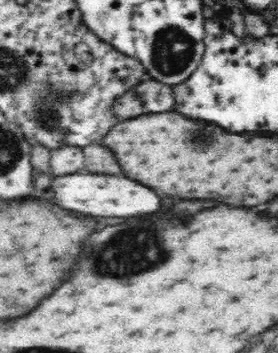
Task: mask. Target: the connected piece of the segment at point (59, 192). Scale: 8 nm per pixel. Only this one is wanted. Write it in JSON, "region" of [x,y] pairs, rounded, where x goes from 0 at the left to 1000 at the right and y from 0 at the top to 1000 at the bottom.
{"region":[[[266,490],[187,507],[187,541],[216,586],[288,598],[331,615],[489,615],[532,609],[583,592],[583,564],[532,530],[496,513],[417,501],[417,496],[331,496],[331,490]]]}

